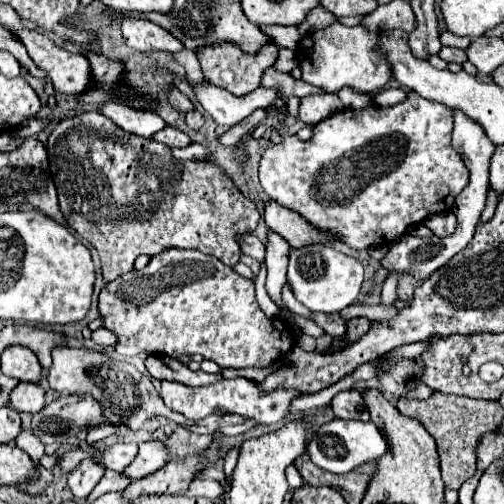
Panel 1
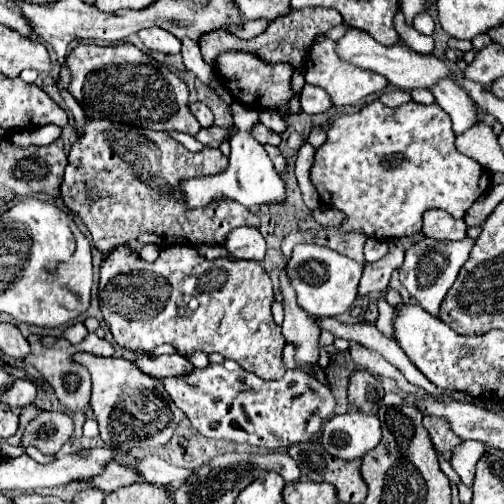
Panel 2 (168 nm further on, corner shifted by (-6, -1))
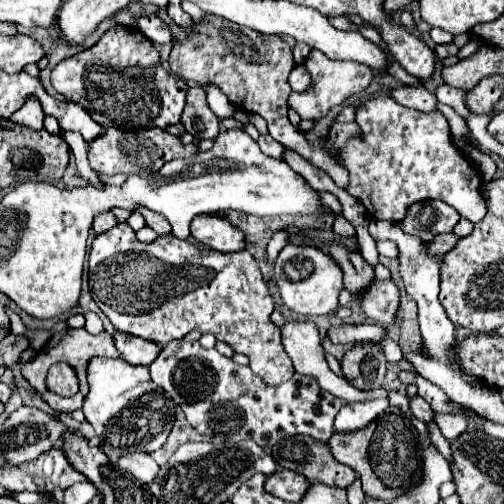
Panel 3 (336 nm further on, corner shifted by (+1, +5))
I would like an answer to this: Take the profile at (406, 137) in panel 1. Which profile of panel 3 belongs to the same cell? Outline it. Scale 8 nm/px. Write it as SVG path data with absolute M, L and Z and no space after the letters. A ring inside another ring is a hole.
M381 94L361 104L355 112L355 120L361 130L361 138L353 138L353 142L345 146L345 154L331 154L331 158L335 158L349 172L349 182L345 190L367 208L367 214L373 220L387 220L397 224L405 218L409 206L429 198L443 200L471 222L479 222L485 216L487 208L481 196L481 174L477 172L473 162L469 162L469 158L465 158L465 154L461 154L457 146L453 146L449 122L439 110L425 114L413 108L405 108L397 104L391 96Z

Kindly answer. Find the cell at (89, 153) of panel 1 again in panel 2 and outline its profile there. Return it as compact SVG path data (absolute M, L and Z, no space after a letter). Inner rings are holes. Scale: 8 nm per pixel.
M92 120L86 124L86 134L76 140L70 150L62 182L62 196L66 206L84 220L92 234L94 246L102 254L108 254L120 244L130 246L134 252L140 252L144 244L156 244L160 248L172 244L222 244L224 236L228 236L232 228L258 226L260 218L254 216L248 208L232 204L232 200L220 200L220 204L210 204L200 212L184 212L184 204L180 204L180 180L186 180L188 176L216 174L226 166L228 158L218 148L206 146L200 152L190 152L168 132L132 128L126 124L114 124L110 120Z

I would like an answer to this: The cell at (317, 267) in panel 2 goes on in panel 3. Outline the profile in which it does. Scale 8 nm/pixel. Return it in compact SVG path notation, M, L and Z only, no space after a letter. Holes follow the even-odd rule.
M287 244L279 252L273 270L275 270L281 300L289 310L303 316L325 316L339 308L337 298L339 292L343 290L341 266L337 266L337 262L333 262L333 258L329 258L323 250L311 246Z

